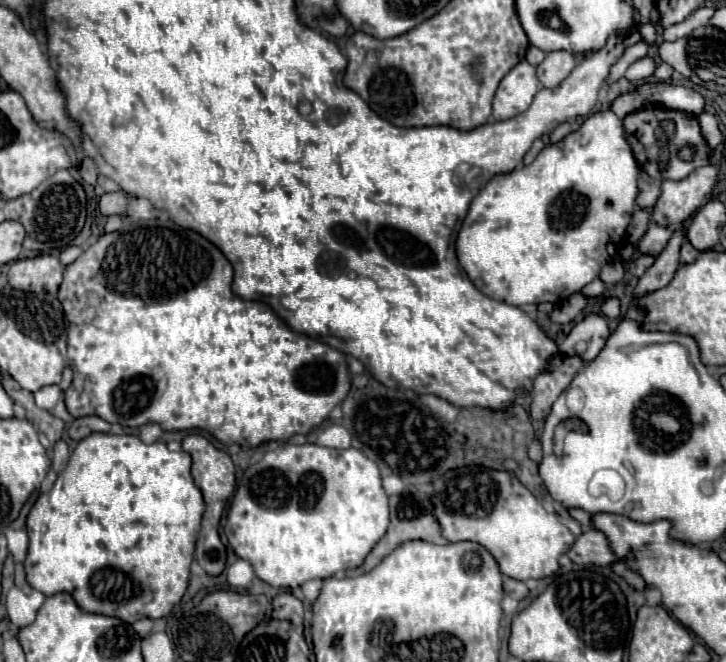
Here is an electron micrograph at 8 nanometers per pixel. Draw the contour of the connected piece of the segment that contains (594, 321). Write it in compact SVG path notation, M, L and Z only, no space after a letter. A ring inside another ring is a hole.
M590 313L572 327L564 343L558 345L558 349L560 353L578 355L584 359L584 363L590 363L604 347L608 335L610 335L610 329L606 319L602 315Z

